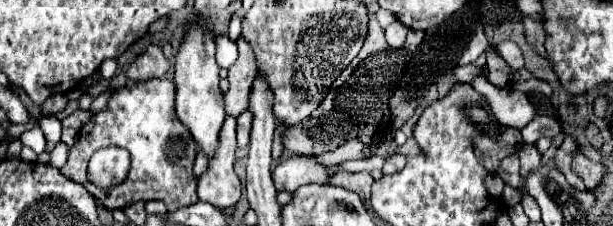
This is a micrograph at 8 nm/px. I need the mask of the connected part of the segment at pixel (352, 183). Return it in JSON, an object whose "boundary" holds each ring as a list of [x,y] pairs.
{"boundary":[[[339,172],[339,174],[335,174],[329,180],[329,184],[345,188],[345,190],[351,190],[351,192],[357,192],[363,200],[369,200],[373,178],[367,172],[357,172],[357,174],[353,174],[353,172]]]}

